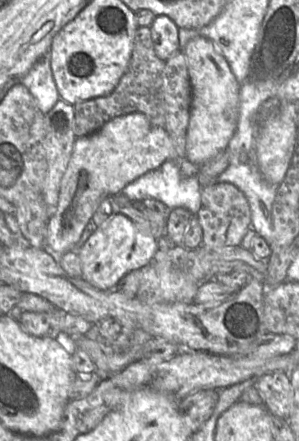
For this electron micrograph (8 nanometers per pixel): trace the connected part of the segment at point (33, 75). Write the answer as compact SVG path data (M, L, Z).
M49 54L21 77L19 83L30 92L43 114L48 113L61 98L53 77Z

